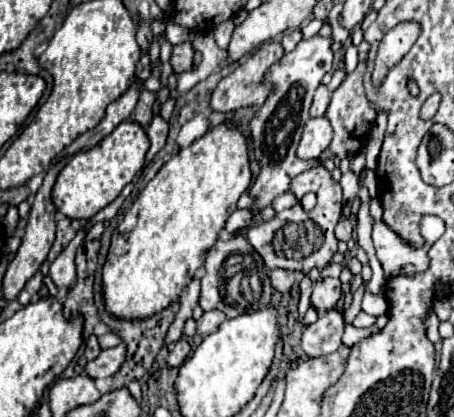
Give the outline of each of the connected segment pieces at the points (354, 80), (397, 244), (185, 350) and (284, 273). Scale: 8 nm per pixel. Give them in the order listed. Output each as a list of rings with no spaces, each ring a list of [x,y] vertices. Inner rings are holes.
[[[359,60],[357,68],[351,74],[347,74],[345,80],[337,86],[337,90],[333,92],[331,104],[327,108],[327,118],[331,120],[331,126],[335,130],[335,136],[331,140],[329,150],[339,160],[351,158],[353,154],[357,154],[361,150],[361,132],[363,132],[363,146],[365,146],[365,142],[369,138],[369,132],[371,132],[371,126],[375,122],[375,116],[377,116],[377,112],[369,106],[369,102],[365,98],[365,92],[363,92],[363,74],[365,74],[365,68],[367,68],[367,62]]]
[[[383,222],[373,224],[373,246],[385,270],[385,278],[397,276],[397,274],[413,276],[415,272],[423,272],[429,266],[425,248],[415,248],[411,244],[405,244]]]
[[[177,340],[173,346],[171,346],[171,352],[169,352],[169,366],[181,366],[187,358],[187,354],[191,352],[191,346],[187,340]]]
[[[281,268],[271,270],[269,278],[271,278],[273,288],[279,292],[289,292],[291,286],[295,284],[295,272],[291,272],[291,270],[281,270]]]

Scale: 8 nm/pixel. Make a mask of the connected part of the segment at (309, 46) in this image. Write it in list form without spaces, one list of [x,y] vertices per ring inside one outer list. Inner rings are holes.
[[[313,36],[309,40],[301,40],[295,50],[287,52],[277,64],[273,64],[267,72],[267,84],[273,86],[267,100],[257,108],[255,116],[249,122],[251,140],[253,140],[253,152],[255,160],[261,166],[259,176],[249,188],[249,194],[255,198],[253,206],[249,208],[253,222],[261,222],[263,208],[271,206],[277,196],[289,190],[289,184],[295,176],[301,172],[313,168],[319,164],[319,158],[315,160],[299,160],[297,158],[297,146],[303,134],[303,126],[309,120],[309,108],[315,88],[321,84],[321,78],[333,70],[333,50],[331,50],[331,38]]]

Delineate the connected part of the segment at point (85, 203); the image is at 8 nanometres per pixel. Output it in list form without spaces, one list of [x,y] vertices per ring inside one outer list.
[[[131,120],[121,122],[99,144],[75,154],[67,162],[67,166],[59,172],[57,182],[53,186],[55,208],[75,220],[93,218],[99,210],[111,204],[121,194],[121,190],[133,180],[133,176],[143,168],[147,150],[149,150],[149,138],[145,130],[137,122]]]

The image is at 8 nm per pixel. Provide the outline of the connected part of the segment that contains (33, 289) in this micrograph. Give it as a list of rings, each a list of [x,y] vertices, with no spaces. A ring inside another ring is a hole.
[[[37,272],[37,274],[23,286],[23,290],[19,292],[19,298],[17,298],[17,300],[19,300],[23,306],[27,306],[29,302],[35,300],[35,296],[37,296],[37,292],[39,292],[41,286],[43,286],[43,274]]]

